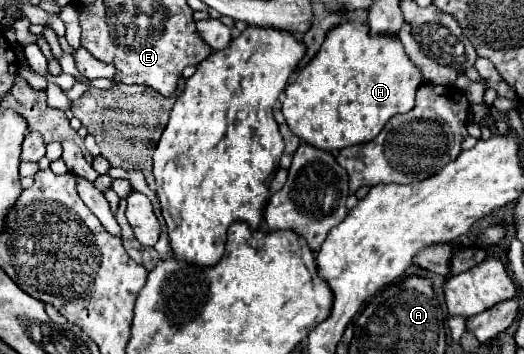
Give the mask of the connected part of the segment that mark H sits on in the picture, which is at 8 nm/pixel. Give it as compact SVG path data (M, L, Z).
M344 21L326 33L326 39L314 59L298 73L296 81L286 87L282 113L290 131L304 143L320 147L324 151L344 149L372 141L392 115L410 111L414 107L414 93L420 83L422 75L404 53L400 39L394 39L390 35L370 37L368 25L362 25L358 21Z

